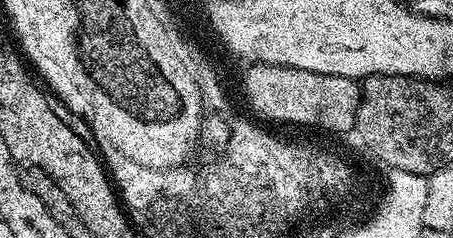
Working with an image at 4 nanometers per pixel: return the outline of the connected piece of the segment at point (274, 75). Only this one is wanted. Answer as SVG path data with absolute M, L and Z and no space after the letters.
M250 64L242 76L242 92L255 117L275 120L278 124L307 124L310 128L327 128L330 132L349 133L354 126L360 103L360 84L355 77L320 74L308 69L280 64Z

